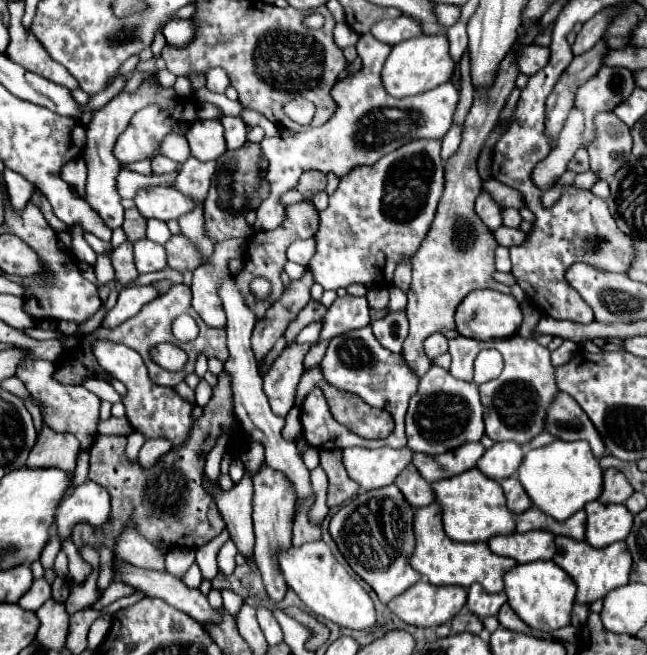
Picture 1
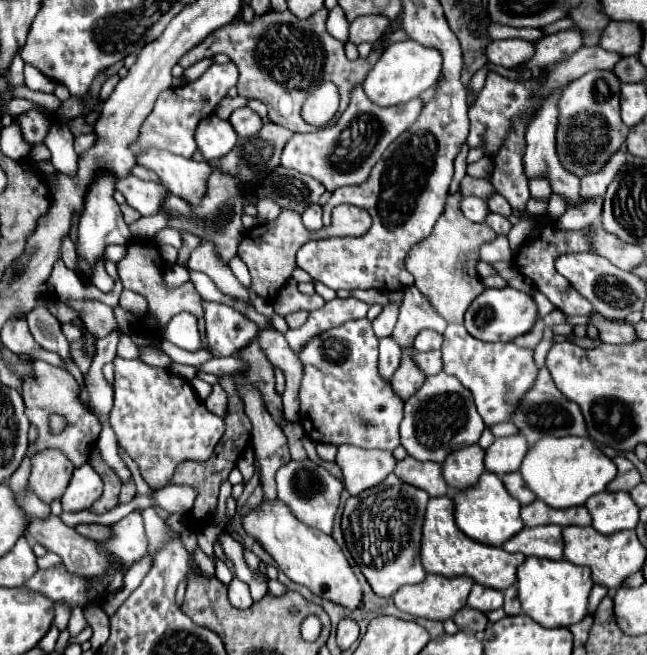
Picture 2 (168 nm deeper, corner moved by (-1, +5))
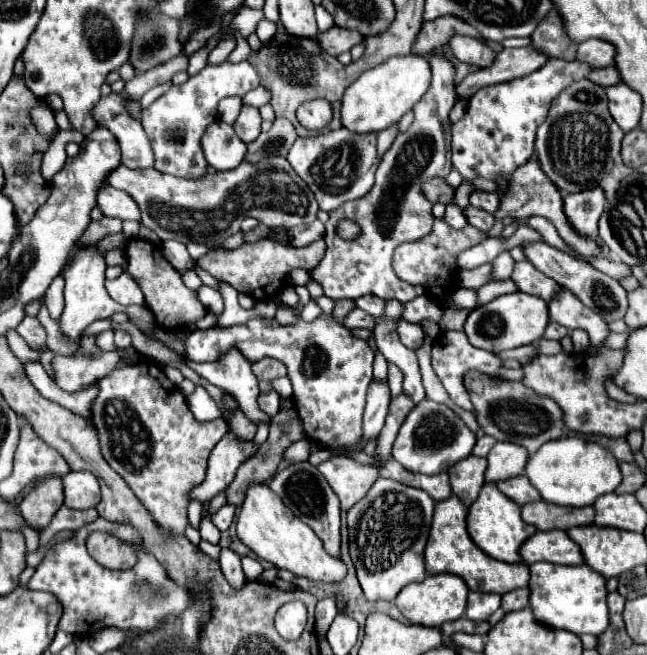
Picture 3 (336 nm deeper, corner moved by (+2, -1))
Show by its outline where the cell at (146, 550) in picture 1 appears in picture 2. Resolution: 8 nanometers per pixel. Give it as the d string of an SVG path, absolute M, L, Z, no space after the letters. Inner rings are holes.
M79 524L75 530L84 537L92 539L92 541L102 541L102 539L110 537L110 529L106 525Z

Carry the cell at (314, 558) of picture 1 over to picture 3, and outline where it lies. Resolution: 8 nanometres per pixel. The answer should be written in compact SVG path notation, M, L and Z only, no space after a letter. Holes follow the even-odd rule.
M251 485L241 513L237 517L237 537L263 561L269 561L277 569L287 569L295 577L305 577L317 583L341 583L347 575L347 567L341 559L331 557L315 531L299 521L287 505L267 487L267 485Z

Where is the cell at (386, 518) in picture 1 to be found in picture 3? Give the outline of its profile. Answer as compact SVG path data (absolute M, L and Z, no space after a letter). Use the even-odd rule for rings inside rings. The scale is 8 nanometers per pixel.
M379 477L369 493L347 511L349 553L369 601L393 601L407 583L427 577L423 549L429 535L433 505L435 501L425 491Z

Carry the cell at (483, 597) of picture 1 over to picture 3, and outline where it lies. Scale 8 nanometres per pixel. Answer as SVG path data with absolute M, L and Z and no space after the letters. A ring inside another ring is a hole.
M469 591L469 603L465 615L471 621L487 621L489 615L499 609L499 605L501 605L501 595Z

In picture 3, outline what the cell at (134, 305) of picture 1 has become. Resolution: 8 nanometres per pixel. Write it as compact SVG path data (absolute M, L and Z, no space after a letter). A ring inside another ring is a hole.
M125 271L115 281L107 281L105 287L111 299L115 299L121 305L144 305L144 295L141 289L131 279L131 275Z

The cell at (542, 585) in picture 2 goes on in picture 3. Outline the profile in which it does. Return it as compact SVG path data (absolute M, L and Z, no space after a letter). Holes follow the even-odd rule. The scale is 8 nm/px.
M533 563L529 565L531 579L529 579L529 607L535 619L551 629L571 631L575 635L591 633L601 635L609 625L609 611L607 611L607 589L605 577L593 571L587 565L579 567L565 567L553 563Z

